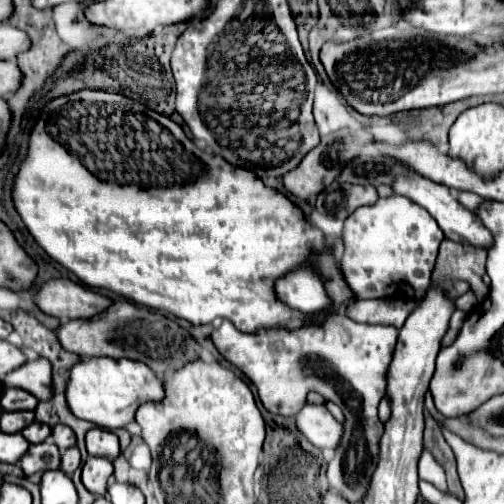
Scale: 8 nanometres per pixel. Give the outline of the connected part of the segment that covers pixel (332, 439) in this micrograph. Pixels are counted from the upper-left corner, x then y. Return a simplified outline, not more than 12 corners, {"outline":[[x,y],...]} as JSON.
{"outline":[[305,402],[297,430],[319,448],[335,448],[343,434],[323,404]]}

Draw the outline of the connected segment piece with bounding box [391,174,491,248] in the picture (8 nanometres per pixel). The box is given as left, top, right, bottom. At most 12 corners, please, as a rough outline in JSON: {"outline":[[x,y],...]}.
{"outline":[[419,174],[395,194],[425,208],[445,238],[487,248],[491,234],[455,192]]}

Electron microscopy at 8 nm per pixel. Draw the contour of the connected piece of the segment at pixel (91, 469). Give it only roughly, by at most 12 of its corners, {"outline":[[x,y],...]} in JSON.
{"outline":[[91,456],[83,464],[83,484],[105,494],[113,464]]}

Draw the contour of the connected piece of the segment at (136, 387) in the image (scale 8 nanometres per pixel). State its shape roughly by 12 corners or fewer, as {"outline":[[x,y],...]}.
{"outline":[[85,358],[65,386],[69,410],[123,428],[163,386],[135,360]]}

